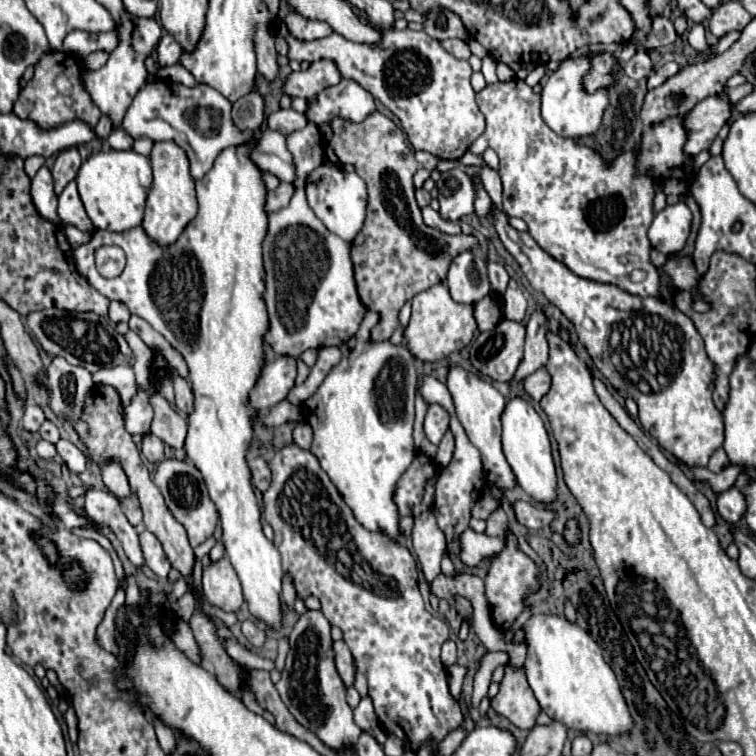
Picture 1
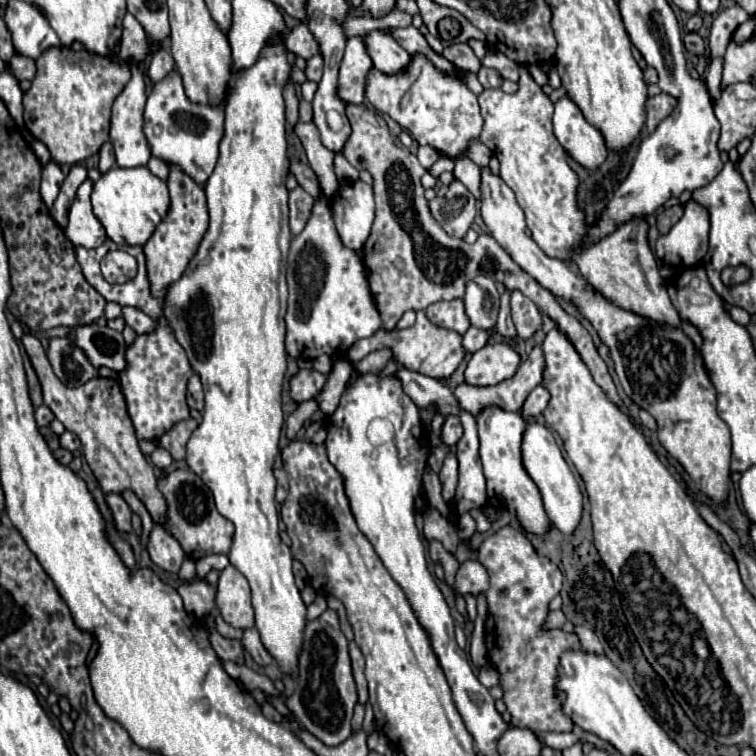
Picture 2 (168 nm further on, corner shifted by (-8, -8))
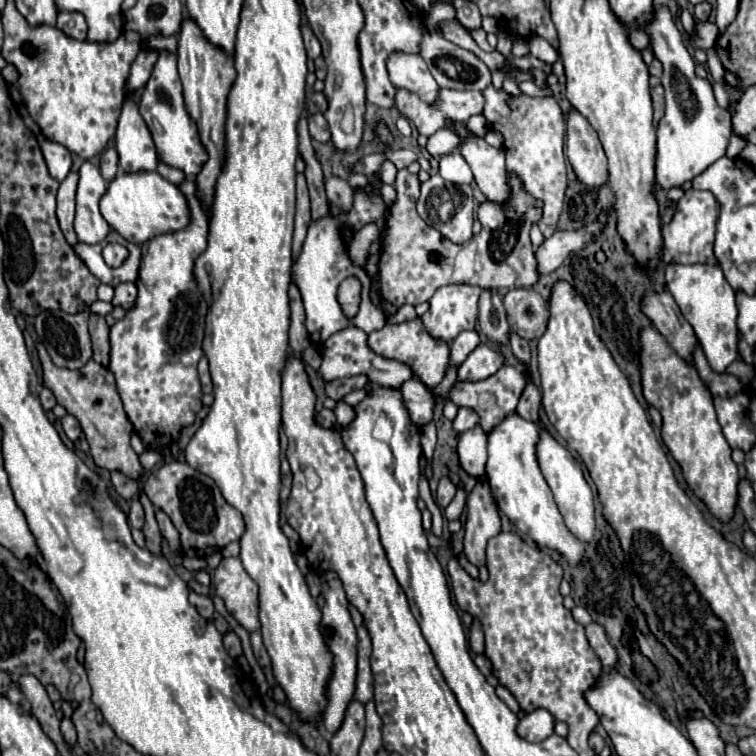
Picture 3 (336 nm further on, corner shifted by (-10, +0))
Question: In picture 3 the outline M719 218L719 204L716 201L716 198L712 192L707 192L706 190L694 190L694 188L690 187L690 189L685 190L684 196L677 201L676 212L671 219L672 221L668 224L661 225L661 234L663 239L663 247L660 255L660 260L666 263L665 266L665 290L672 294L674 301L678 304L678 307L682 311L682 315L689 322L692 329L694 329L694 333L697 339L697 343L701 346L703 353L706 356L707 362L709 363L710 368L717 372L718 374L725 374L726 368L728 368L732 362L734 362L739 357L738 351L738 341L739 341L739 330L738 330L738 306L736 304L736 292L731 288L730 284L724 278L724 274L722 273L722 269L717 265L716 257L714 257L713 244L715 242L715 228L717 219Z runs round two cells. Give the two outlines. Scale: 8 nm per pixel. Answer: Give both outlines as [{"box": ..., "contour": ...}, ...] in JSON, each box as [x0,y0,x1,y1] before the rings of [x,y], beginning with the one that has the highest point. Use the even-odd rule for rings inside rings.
[{"box":[660,190,719,265],"contour":[[[685,190],[684,196],[677,201],[676,212],[668,224],[661,225],[663,247],[660,260],[679,264],[717,265],[714,257],[715,228],[719,218],[719,204],[712,192],[706,190]]]},{"box":[665,263,739,374],"contour":[[[667,263],[665,266],[665,290],[672,294],[674,301],[689,322],[706,356],[710,368],[718,374],[725,374],[732,362],[739,357],[738,306],[736,292],[724,278],[718,265],[697,263]]]}]

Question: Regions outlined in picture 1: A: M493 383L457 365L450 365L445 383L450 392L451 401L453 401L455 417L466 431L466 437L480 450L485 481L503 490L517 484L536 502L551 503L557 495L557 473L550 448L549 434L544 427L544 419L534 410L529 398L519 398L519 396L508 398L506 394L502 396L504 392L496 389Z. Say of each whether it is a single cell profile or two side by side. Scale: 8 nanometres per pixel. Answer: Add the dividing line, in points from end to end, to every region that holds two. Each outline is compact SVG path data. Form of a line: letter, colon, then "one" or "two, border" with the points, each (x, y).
A: two, border (508, 398), (500, 414), (500, 445), (505, 460), (517, 483)

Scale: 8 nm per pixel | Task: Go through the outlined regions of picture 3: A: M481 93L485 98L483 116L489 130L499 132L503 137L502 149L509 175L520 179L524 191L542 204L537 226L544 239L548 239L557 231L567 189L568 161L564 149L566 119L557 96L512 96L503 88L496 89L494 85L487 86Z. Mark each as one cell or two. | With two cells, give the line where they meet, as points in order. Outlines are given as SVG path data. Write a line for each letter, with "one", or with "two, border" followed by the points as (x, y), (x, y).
A: one

